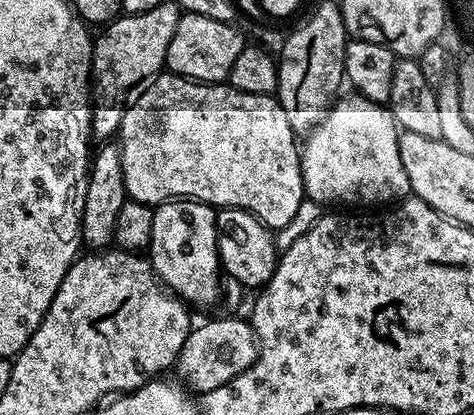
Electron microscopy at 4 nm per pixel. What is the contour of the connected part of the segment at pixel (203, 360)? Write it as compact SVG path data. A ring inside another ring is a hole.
M223 315L220 319L212 319L200 326L195 326L188 333L186 343L183 344L183 349L180 352L179 359L176 360L174 366L175 372L178 371L179 380L193 392L203 395L209 393L217 387L222 387L224 383L228 383L230 379L236 378L254 363L259 353L259 345L256 339L256 333L252 329L249 320L240 319L238 315Z

